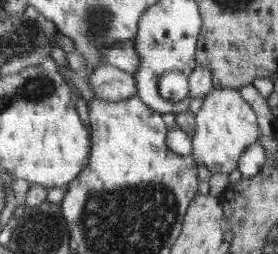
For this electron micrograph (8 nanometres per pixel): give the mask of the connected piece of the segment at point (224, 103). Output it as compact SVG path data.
M220 88L207 95L196 114L196 134L193 135L192 154L211 173L229 174L238 170L242 154L261 137L258 117L250 107L250 103L242 99L238 89Z

